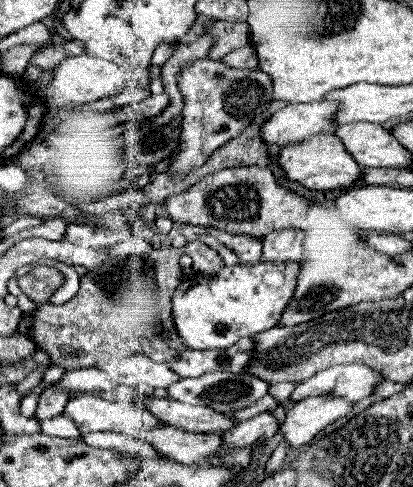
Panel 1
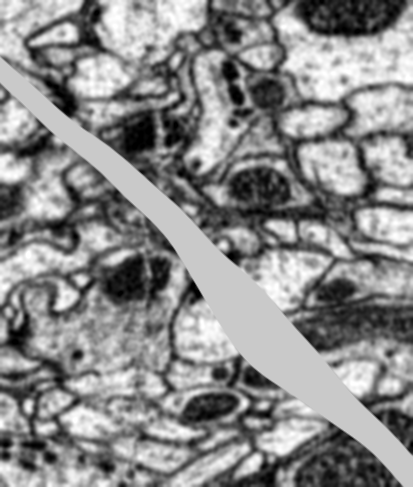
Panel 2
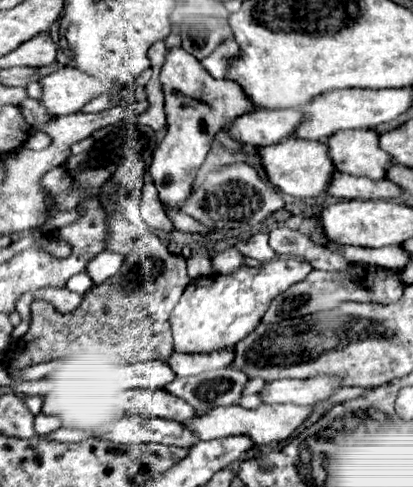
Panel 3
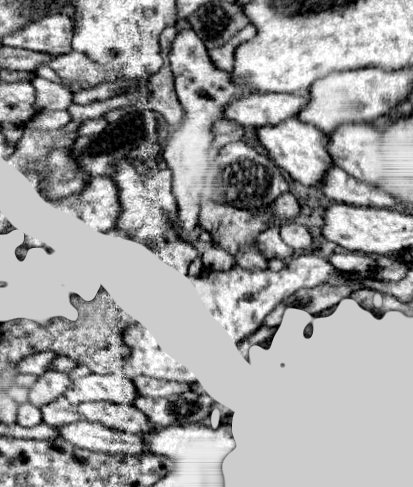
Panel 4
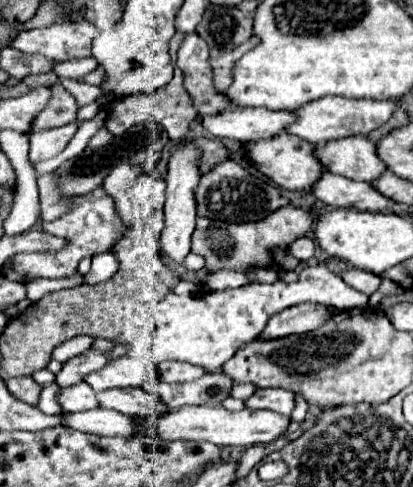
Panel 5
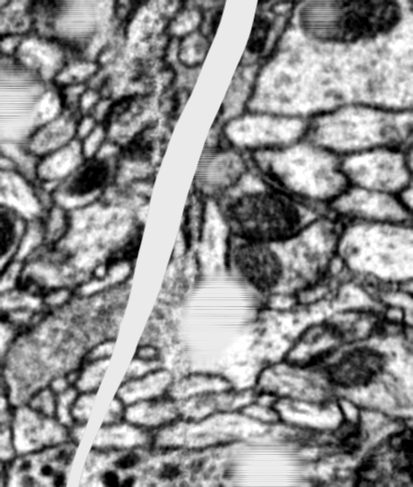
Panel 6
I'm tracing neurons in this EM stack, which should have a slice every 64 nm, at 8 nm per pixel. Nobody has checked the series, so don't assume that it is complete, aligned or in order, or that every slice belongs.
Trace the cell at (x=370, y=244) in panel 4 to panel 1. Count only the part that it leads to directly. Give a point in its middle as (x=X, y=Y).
(x=387, y=209)

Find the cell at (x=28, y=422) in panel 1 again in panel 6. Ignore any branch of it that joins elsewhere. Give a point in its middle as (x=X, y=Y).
(x=45, y=401)

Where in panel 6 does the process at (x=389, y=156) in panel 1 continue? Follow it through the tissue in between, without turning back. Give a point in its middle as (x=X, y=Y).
(x=384, y=169)

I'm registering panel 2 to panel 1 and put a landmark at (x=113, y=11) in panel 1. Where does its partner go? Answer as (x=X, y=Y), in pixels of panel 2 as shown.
(x=136, y=10)

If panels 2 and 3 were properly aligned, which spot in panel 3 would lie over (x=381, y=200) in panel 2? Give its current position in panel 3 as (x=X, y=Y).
(x=359, y=194)

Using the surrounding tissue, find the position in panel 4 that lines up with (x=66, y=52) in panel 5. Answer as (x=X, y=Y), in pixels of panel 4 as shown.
(x=50, y=47)

